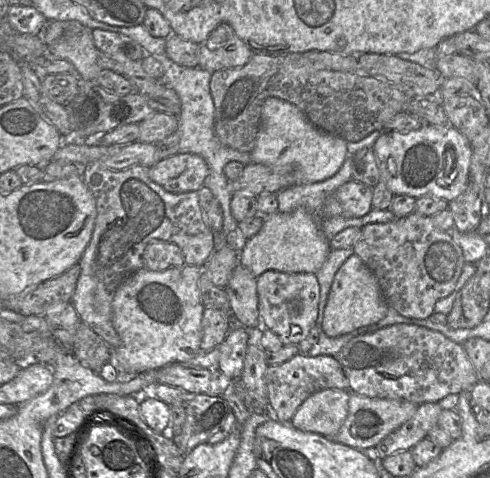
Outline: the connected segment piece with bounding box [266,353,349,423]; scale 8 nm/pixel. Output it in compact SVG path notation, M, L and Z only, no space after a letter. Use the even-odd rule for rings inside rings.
M298 353L284 363L268 365L266 384L272 415L285 423L291 422L297 409L312 394L327 388L349 390L349 381L340 362L330 355L312 357Z

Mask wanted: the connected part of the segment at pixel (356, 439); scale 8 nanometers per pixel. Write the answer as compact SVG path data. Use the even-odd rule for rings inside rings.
M351 392L348 416L332 439L359 450L376 447L387 435L410 419L417 407L417 404L406 400L371 398Z

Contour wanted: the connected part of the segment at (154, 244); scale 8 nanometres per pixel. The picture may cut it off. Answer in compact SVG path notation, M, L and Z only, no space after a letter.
M161 240L151 241L146 246L142 258L144 267L150 271L164 271L186 265L179 247Z

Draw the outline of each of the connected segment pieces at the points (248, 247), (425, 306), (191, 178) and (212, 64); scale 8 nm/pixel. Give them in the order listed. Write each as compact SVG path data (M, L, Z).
M297 208L290 213L276 212L264 216L261 230L248 239L240 251L239 264L256 278L268 270L316 274L331 250L329 241L317 221L304 208Z
M415 211L388 223L363 226L352 249L375 274L388 307L414 319L432 315L435 303L454 290L466 263L451 235L435 226L430 216Z
M177 153L152 165L149 177L170 193L198 192L204 186L208 172L208 165L201 156Z
M220 23L209 34L207 39L199 44L198 67L213 73L221 69L243 66L249 61L252 55L252 52L248 49L244 42L235 34L232 27L227 23Z

